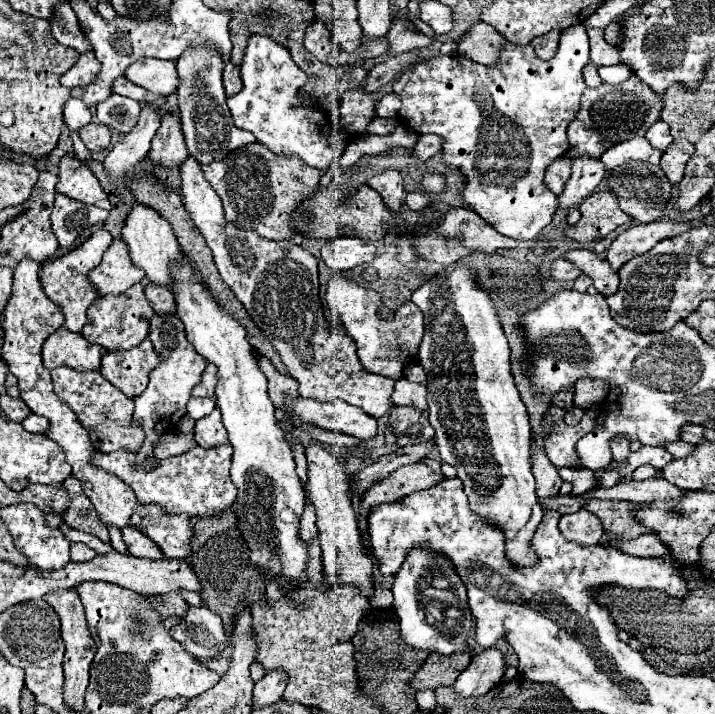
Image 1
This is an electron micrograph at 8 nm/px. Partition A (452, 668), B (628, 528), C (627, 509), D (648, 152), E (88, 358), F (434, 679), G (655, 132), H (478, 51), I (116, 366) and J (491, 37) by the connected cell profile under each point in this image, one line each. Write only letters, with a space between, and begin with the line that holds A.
A F
B C
D
E
G
H J
I

